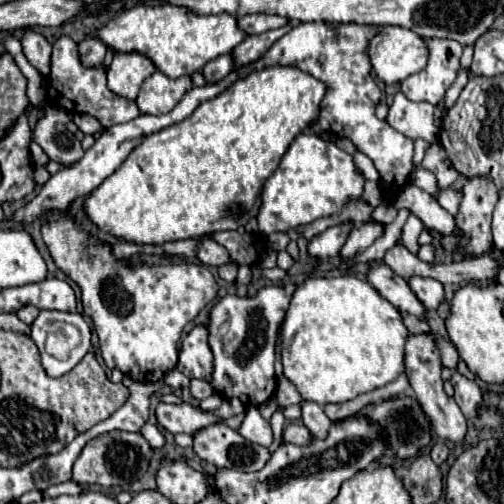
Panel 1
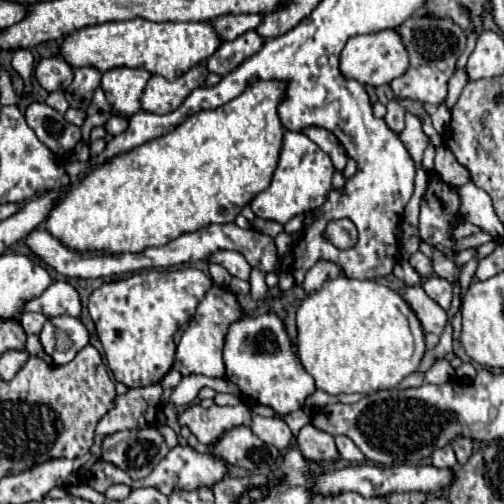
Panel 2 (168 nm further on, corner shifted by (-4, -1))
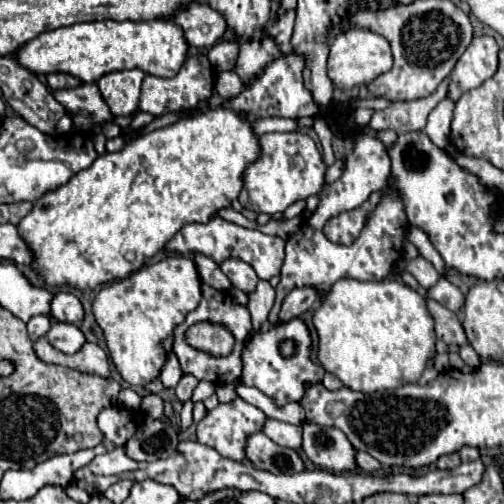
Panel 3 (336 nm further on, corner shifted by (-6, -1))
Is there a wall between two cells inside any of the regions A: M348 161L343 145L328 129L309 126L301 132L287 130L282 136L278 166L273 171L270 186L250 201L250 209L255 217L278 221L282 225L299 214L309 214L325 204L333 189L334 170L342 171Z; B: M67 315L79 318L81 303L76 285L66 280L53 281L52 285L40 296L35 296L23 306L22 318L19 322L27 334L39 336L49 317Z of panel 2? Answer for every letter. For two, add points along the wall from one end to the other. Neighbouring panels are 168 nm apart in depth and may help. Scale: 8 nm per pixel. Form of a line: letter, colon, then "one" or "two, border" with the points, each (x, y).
A: two, border (301, 132), (313, 140), (329, 156), (335, 169)
B: two, border (23, 312), (37, 311), (48, 317)

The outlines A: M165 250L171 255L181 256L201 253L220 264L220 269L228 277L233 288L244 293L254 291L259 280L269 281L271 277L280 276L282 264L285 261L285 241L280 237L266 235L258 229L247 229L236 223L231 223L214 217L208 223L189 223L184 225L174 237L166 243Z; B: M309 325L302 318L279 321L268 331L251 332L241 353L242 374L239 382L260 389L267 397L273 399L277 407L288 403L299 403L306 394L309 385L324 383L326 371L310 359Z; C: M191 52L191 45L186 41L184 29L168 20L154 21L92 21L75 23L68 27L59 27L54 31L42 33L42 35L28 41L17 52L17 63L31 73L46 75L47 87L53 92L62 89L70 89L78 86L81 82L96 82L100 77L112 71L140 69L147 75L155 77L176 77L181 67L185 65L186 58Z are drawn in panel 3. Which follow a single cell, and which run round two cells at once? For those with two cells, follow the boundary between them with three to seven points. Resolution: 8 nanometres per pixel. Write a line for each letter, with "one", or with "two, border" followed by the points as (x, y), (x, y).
A: two, border (219, 263), (229, 257), (239, 258), (244, 260), (253, 269), (259, 279)
B: one
C: two, border (46, 76), (50, 72), (60, 71), (70, 73), (81, 81)

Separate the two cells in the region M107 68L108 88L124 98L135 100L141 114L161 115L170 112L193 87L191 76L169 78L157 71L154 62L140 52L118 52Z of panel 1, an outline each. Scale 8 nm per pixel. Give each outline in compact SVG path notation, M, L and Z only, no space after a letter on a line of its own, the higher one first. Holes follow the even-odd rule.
M118 52L107 68L108 88L124 98L135 100L141 84L157 71L154 62L140 52Z
M156 71L141 84L135 102L141 114L166 114L182 101L192 87L191 76L169 78L163 72Z

